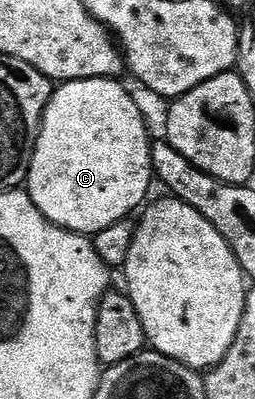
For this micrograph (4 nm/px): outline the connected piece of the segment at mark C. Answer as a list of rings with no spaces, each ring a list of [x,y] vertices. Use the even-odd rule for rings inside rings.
[[[88,78],[60,83],[49,98],[41,118],[37,143],[33,145],[27,193],[48,222],[65,230],[74,230],[76,234],[92,236],[103,232],[103,228],[111,228],[111,224],[126,221],[129,213],[150,197],[149,185],[155,182],[151,137],[145,127],[145,118],[136,100],[119,83],[117,78]]]

